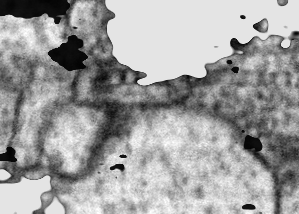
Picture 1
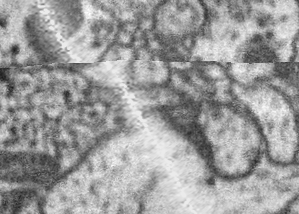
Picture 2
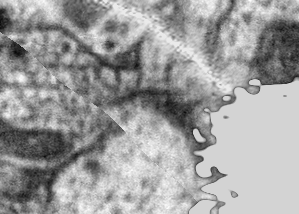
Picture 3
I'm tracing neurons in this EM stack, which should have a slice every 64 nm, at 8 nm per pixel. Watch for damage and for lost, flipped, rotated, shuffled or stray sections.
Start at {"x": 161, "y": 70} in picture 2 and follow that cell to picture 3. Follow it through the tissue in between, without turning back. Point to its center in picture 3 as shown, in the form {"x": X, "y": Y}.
{"x": 156, "y": 52}

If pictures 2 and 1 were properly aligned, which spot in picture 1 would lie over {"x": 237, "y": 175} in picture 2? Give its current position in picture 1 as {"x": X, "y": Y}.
{"x": 72, "y": 178}

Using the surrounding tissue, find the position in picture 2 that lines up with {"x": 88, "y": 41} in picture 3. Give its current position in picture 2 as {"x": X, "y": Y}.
{"x": 97, "y": 75}

